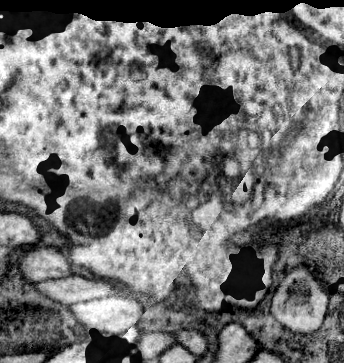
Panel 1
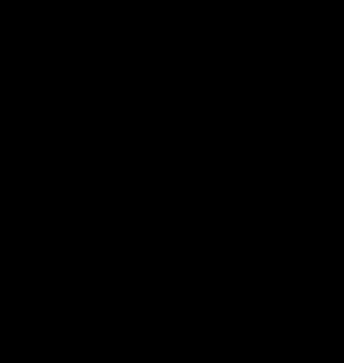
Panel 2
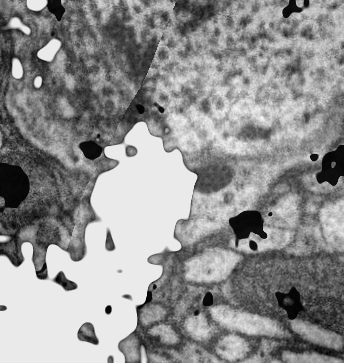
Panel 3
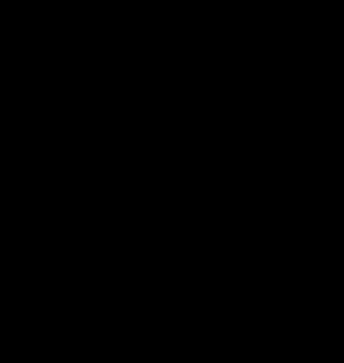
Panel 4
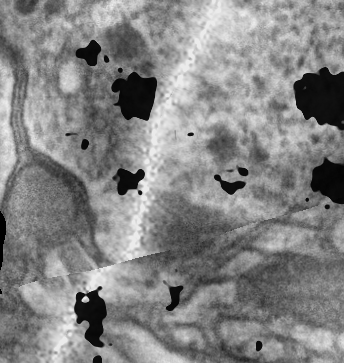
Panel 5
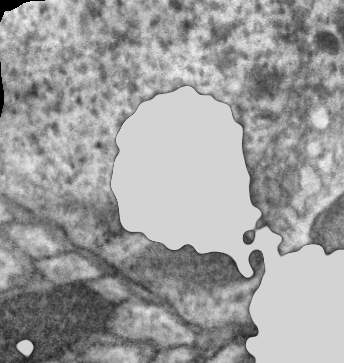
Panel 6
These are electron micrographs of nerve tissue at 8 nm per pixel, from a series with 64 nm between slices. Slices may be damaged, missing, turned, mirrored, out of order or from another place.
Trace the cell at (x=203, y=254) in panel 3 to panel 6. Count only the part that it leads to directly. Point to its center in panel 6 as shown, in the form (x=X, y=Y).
(x=112, y=289)

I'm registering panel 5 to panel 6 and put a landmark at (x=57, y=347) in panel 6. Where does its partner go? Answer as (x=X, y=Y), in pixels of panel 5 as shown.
(x=312, y=317)

